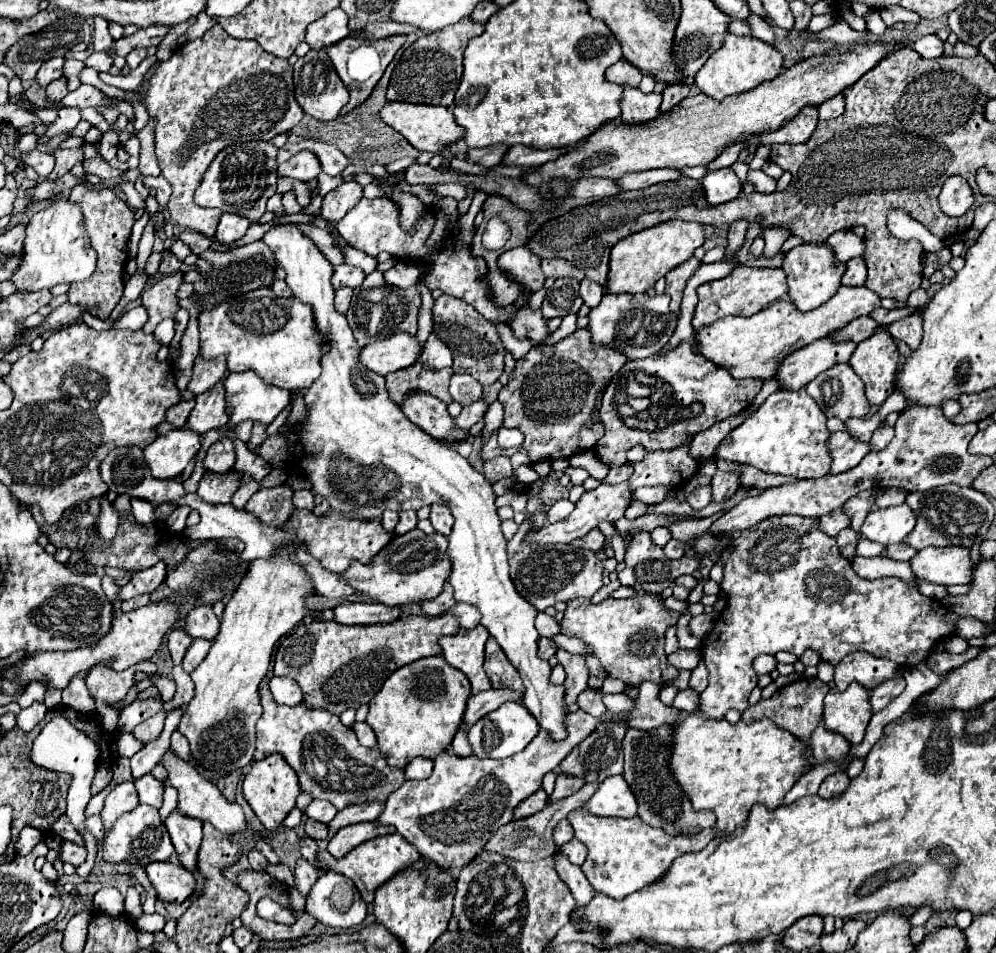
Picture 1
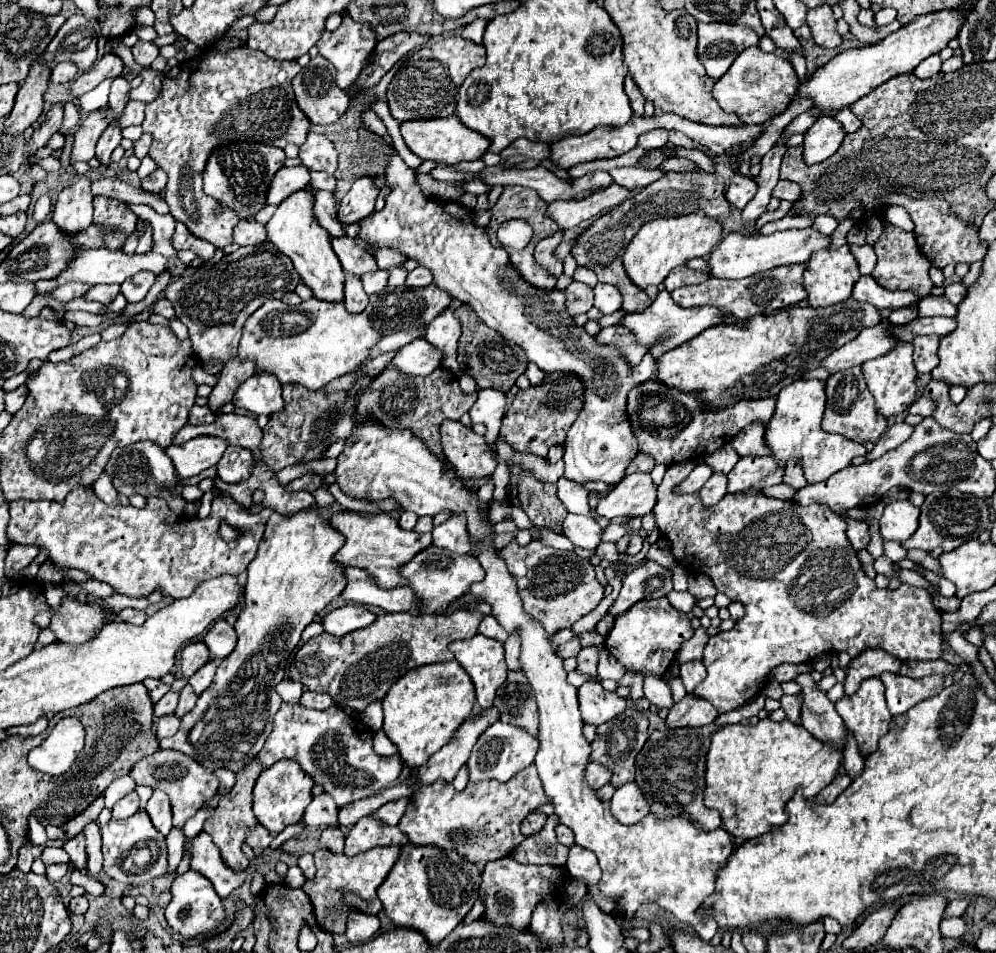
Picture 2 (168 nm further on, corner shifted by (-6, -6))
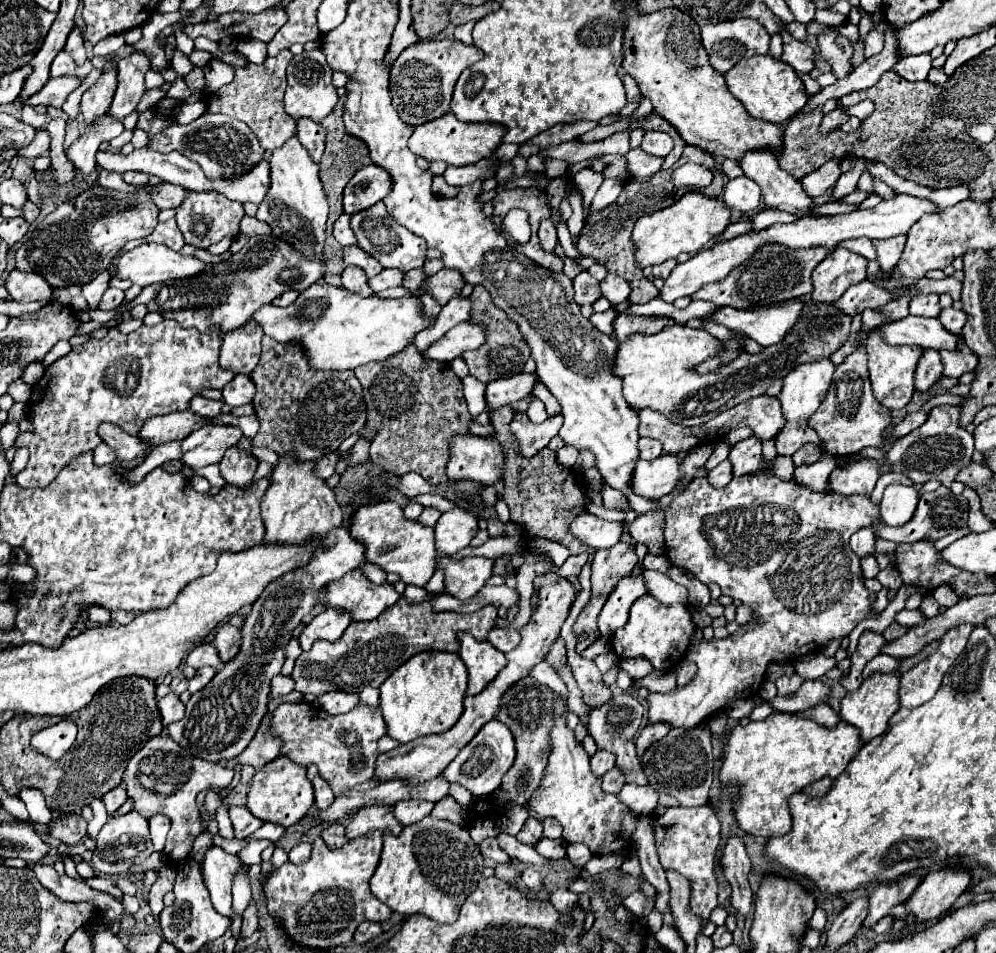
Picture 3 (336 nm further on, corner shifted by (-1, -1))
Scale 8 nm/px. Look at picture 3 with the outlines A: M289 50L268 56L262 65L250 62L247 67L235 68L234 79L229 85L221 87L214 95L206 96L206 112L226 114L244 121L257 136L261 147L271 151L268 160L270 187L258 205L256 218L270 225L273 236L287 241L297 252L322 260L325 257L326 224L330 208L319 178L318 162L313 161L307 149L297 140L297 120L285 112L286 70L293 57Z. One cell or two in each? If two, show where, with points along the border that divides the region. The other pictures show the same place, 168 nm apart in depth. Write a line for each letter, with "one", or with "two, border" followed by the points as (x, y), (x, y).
A: two, border (295, 136), (291, 136), (271, 152)

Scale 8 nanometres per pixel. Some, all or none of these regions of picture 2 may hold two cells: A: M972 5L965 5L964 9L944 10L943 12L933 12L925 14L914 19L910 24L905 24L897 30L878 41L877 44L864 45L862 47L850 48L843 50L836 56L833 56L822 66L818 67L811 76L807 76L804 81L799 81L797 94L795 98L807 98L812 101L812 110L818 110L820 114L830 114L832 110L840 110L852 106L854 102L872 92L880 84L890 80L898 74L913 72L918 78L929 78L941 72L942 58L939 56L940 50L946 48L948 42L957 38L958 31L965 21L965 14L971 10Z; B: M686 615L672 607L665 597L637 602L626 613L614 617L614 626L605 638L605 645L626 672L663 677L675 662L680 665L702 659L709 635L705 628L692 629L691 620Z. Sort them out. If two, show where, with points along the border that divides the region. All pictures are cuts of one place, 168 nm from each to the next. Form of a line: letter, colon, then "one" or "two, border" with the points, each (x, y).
A: two, border (937, 53), (928, 55), (913, 71)
B: two, border (695, 630), (679, 646), (674, 656), (676, 661)

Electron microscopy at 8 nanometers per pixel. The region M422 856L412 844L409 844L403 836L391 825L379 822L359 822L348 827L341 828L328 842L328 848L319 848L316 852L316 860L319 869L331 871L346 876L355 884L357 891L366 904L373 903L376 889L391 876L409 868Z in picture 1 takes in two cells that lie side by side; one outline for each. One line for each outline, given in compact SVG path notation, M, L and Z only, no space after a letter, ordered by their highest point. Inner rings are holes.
M359 822L348 827L341 828L336 835L328 842L327 851L334 858L343 858L350 850L363 844L368 839L376 838L396 832L396 828L391 825L380 824L379 822Z
M398 831L368 839L368 841L350 850L343 858L334 858L326 848L319 848L316 852L316 860L321 872L336 872L352 880L367 905L373 903L376 889L378 889L380 885L390 880L390 877L396 875L396 873L409 868L412 863L416 863L420 858L422 858L420 852L417 852L416 849L412 847L412 844L409 844Z

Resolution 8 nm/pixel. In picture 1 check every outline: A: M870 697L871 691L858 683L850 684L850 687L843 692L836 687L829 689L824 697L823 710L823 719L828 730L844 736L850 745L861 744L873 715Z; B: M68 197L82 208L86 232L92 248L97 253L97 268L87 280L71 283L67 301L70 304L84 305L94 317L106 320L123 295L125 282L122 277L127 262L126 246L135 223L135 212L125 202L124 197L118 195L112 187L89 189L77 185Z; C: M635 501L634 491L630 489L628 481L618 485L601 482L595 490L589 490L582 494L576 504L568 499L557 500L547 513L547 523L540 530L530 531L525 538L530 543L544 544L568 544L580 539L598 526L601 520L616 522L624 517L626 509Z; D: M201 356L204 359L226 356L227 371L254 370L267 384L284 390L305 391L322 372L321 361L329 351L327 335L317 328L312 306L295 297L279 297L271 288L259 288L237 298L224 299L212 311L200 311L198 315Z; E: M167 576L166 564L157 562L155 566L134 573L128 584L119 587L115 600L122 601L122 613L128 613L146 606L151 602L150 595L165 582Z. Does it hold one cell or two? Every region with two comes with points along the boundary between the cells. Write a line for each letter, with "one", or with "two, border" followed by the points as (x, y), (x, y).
A: one
B: one
C: two, border (575, 504), (565, 519), (559, 522), (547, 523)
D: one
E: two, border (149, 595), (141, 593), (122, 601)

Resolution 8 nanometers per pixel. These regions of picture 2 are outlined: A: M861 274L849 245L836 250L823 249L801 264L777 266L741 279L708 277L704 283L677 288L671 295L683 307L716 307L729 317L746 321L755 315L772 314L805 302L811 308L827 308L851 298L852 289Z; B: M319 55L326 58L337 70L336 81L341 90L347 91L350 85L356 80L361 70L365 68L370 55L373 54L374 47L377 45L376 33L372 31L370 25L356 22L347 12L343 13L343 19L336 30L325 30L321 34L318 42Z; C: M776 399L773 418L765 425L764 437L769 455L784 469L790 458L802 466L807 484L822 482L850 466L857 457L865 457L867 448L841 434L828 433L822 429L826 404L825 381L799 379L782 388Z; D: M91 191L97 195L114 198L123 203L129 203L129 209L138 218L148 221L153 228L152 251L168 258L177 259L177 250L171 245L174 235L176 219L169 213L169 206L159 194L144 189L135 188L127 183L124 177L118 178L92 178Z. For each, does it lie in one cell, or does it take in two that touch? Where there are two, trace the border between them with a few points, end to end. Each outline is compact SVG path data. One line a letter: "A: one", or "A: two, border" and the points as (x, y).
A: two, border (805, 263), (805, 269), (801, 276), (801, 284), (806, 292), (805, 301)
B: one
C: one
D: two, border (130, 204), (144, 203), (159, 213), (168, 213)

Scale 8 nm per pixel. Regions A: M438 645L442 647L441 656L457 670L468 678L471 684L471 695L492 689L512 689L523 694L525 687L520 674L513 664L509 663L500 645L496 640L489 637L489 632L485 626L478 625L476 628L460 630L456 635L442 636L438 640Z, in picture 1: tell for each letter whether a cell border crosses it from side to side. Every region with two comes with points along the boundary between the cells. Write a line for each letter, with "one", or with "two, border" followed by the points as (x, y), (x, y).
A: two, border (490, 638), (484, 645), (483, 669), (491, 686)

